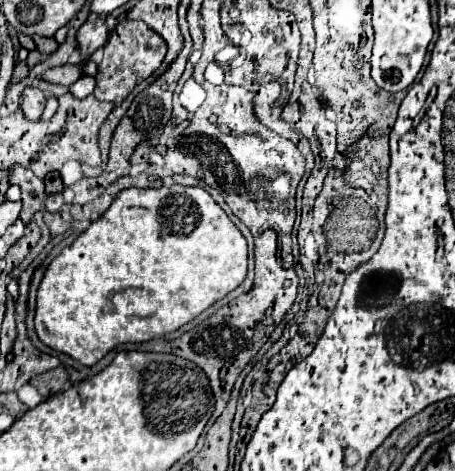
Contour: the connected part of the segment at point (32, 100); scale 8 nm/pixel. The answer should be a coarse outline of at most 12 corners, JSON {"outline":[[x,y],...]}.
{"outline":[[25,88],[21,110],[39,120],[47,98],[39,88]]}

